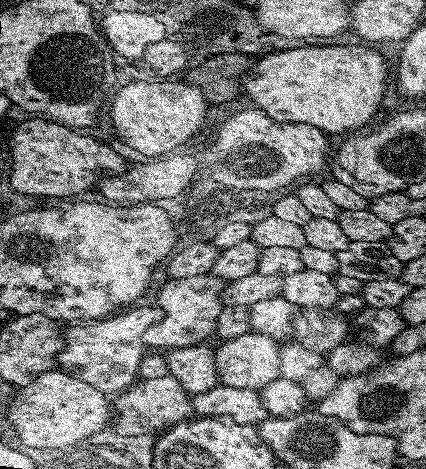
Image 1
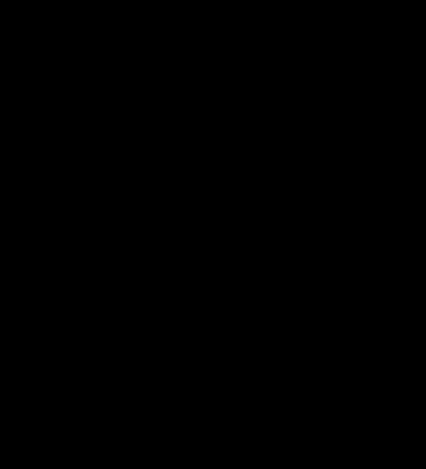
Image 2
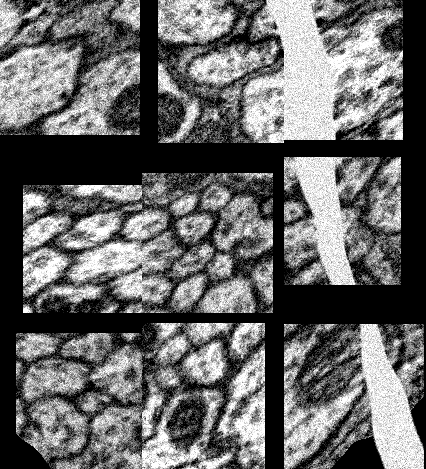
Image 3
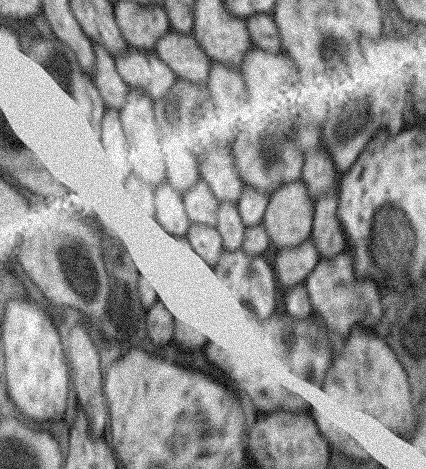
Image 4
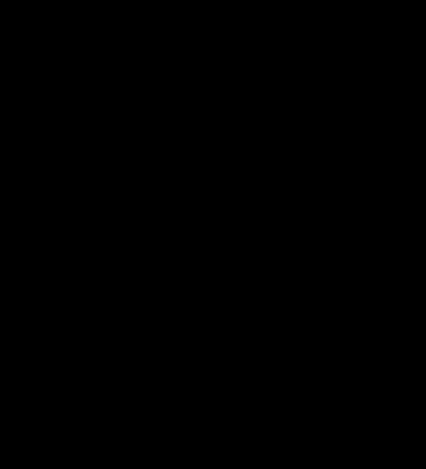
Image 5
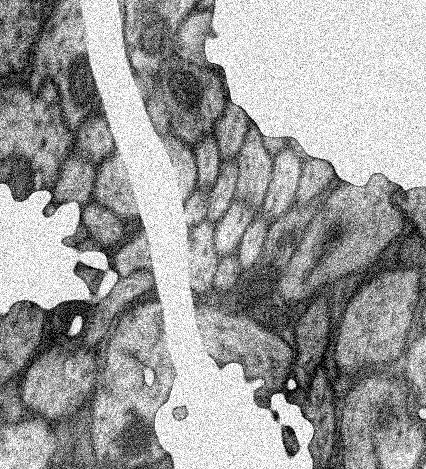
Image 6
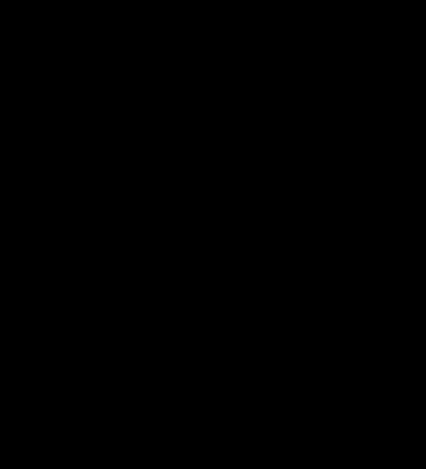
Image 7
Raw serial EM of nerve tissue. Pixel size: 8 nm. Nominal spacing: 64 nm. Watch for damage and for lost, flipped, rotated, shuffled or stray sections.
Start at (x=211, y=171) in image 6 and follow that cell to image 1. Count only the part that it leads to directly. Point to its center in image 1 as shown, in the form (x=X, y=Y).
(x=276, y=315)

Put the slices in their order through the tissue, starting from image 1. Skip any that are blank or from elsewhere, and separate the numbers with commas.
1, 4, 3, 6

